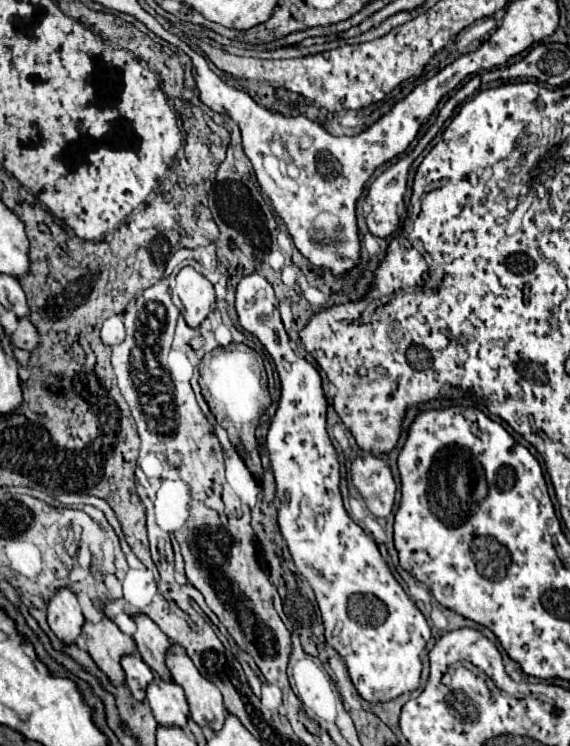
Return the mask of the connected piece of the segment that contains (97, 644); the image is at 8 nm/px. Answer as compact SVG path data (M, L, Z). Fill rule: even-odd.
M103 616L97 624L85 620L83 638L87 652L93 656L97 666L111 678L115 686L123 684L123 670L119 670L119 654L133 654L135 642L131 636L123 634L119 626Z

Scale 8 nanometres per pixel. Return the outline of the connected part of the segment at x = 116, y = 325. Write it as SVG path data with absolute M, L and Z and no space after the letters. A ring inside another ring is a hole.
M111 316L105 320L101 328L101 340L105 346L113 346L123 342L125 338L125 328L123 328L123 318L121 316Z

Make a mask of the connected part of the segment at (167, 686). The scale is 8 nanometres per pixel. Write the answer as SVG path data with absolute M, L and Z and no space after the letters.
M155 674L147 686L147 702L159 724L167 726L167 722L175 722L177 726L185 726L189 710L183 688L177 682L167 682Z

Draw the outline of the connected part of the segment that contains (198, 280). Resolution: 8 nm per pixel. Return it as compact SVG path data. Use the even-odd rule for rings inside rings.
M185 266L175 276L175 286L171 290L171 296L189 328L201 326L201 322L211 312L211 306L215 304L213 284L191 266Z

